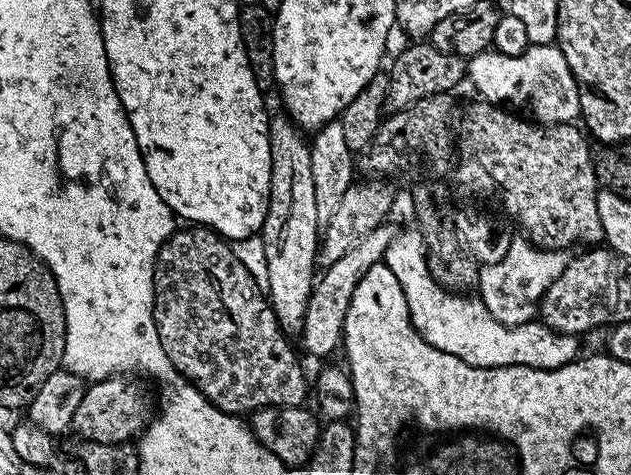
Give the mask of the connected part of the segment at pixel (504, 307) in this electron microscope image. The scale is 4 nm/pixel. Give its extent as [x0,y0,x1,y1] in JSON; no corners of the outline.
[475,239,571,327]

